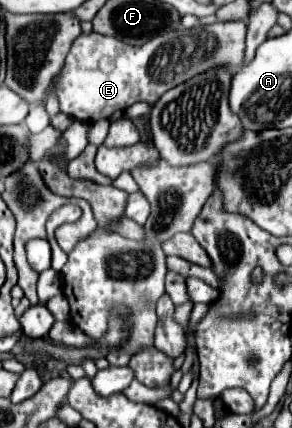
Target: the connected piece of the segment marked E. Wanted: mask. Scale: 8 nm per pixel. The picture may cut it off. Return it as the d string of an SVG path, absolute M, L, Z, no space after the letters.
M217 21L213 25L163 33L141 47L97 33L81 35L75 39L57 83L61 111L73 119L95 123L139 101L153 107L163 93L207 69L217 69L217 65L239 67L243 63L245 33L245 21Z

